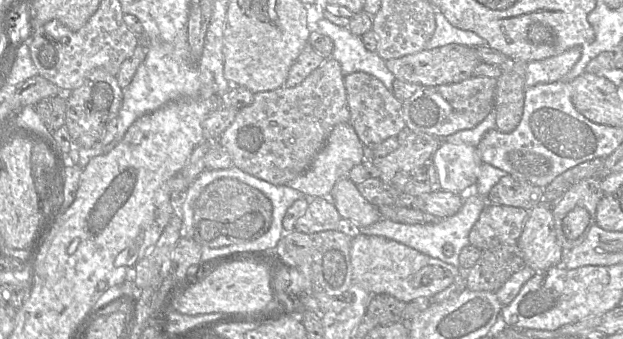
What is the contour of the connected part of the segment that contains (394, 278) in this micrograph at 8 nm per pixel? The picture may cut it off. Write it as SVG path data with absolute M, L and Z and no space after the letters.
M362 233L351 239L350 262L353 283L371 295L385 293L405 303L419 297L430 298L450 286L461 272L467 274L460 267L445 263L394 240Z

